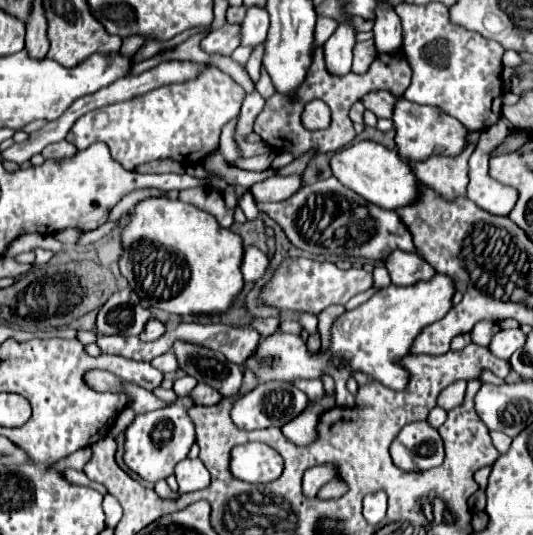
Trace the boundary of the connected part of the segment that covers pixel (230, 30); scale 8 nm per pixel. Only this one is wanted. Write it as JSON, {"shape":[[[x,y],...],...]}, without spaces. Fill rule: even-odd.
{"shape":[[[224,24],[222,28],[210,32],[208,36],[202,38],[200,48],[208,54],[224,54],[230,56],[240,44],[240,34],[238,34],[238,24]]]}

